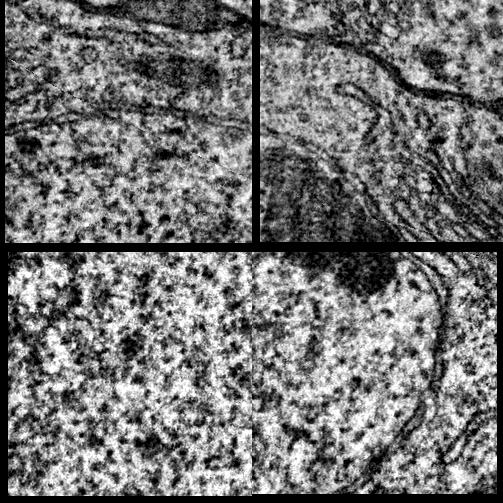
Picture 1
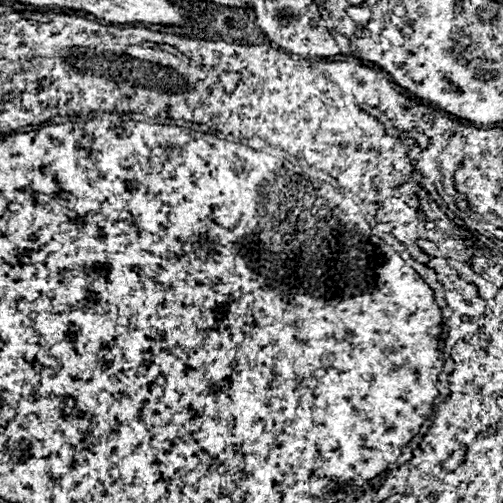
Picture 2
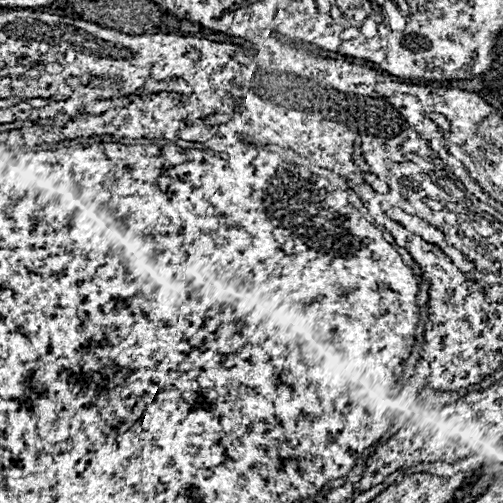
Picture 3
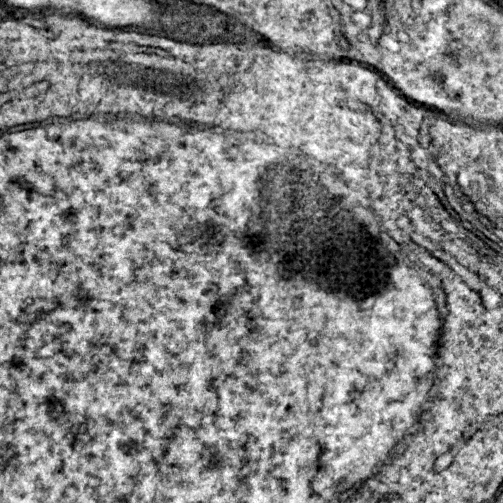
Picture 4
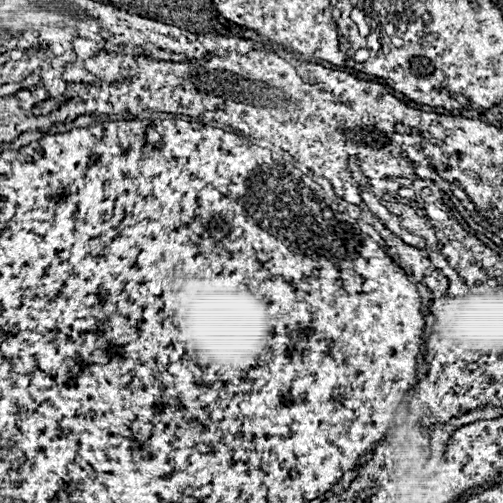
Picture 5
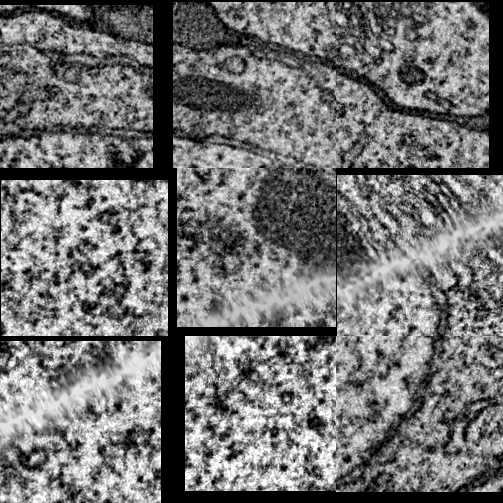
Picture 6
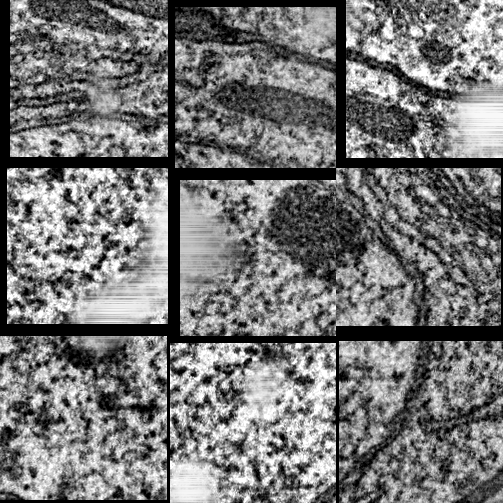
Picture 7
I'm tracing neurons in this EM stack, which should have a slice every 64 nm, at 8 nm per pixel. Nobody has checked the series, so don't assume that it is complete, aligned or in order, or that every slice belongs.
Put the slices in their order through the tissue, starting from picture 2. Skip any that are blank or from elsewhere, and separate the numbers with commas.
2, 4, 1, 6, 5, 7, 3

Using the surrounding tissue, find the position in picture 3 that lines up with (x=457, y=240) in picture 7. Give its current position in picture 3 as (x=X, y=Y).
(x=464, y=234)

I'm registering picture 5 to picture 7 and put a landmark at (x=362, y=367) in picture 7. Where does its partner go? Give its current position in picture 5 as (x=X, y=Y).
(x=358, y=356)

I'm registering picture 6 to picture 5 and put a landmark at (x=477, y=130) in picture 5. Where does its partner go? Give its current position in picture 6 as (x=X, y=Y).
(x=458, y=132)

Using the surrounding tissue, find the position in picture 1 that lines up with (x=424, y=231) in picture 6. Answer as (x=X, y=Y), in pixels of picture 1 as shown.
(x=427, y=204)

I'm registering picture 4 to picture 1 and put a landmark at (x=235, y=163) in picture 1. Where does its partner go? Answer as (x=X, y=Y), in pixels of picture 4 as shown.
(x=241, y=177)

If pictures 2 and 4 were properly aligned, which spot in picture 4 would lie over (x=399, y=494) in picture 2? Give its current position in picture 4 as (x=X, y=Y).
(x=392, y=495)

